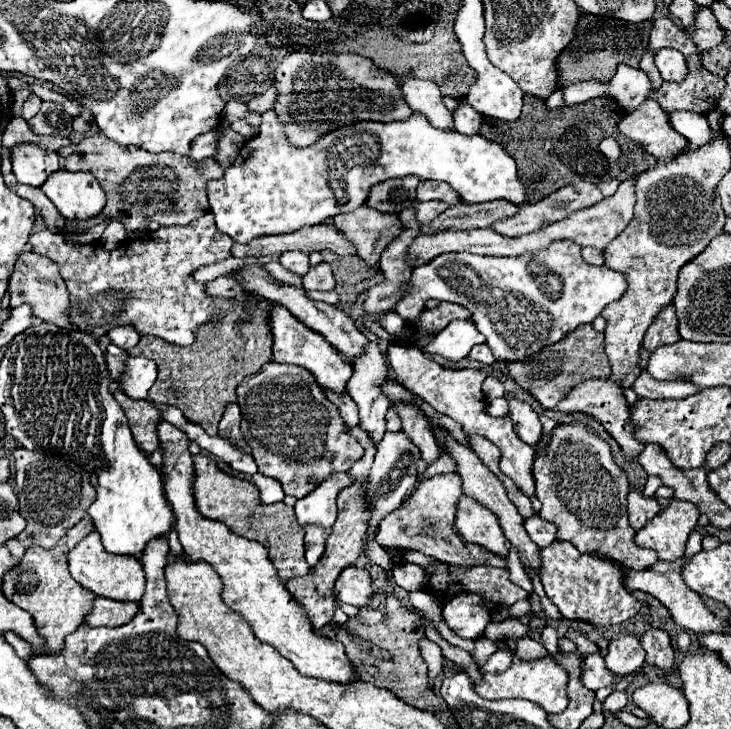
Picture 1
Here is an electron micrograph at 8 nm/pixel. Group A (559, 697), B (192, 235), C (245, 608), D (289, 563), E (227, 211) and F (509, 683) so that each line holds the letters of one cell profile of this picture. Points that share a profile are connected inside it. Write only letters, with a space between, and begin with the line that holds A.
A F
B
C
D
E

